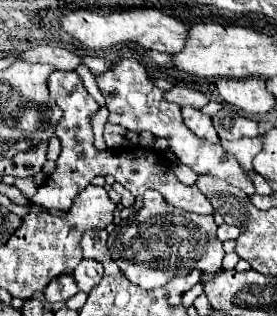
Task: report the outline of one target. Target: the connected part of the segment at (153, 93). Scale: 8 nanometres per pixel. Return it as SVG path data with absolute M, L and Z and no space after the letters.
M122 58L112 70L102 74L96 82L98 82L102 94L106 96L106 106L110 110L108 122L120 124L126 130L152 132L156 138L166 138L170 148L172 148L172 152L176 154L176 158L182 164L190 166L196 174L210 174L210 176L222 178L222 180L230 182L232 186L240 188L242 192L246 192L248 196L252 196L256 192L254 184L248 180L248 176L240 168L238 160L230 152L226 152L220 144L202 142L194 134L190 134L190 128L186 128L184 122L182 122L180 108L176 104L170 104L170 102L164 100L164 90L156 88L150 82L146 70L140 66L138 60Z

